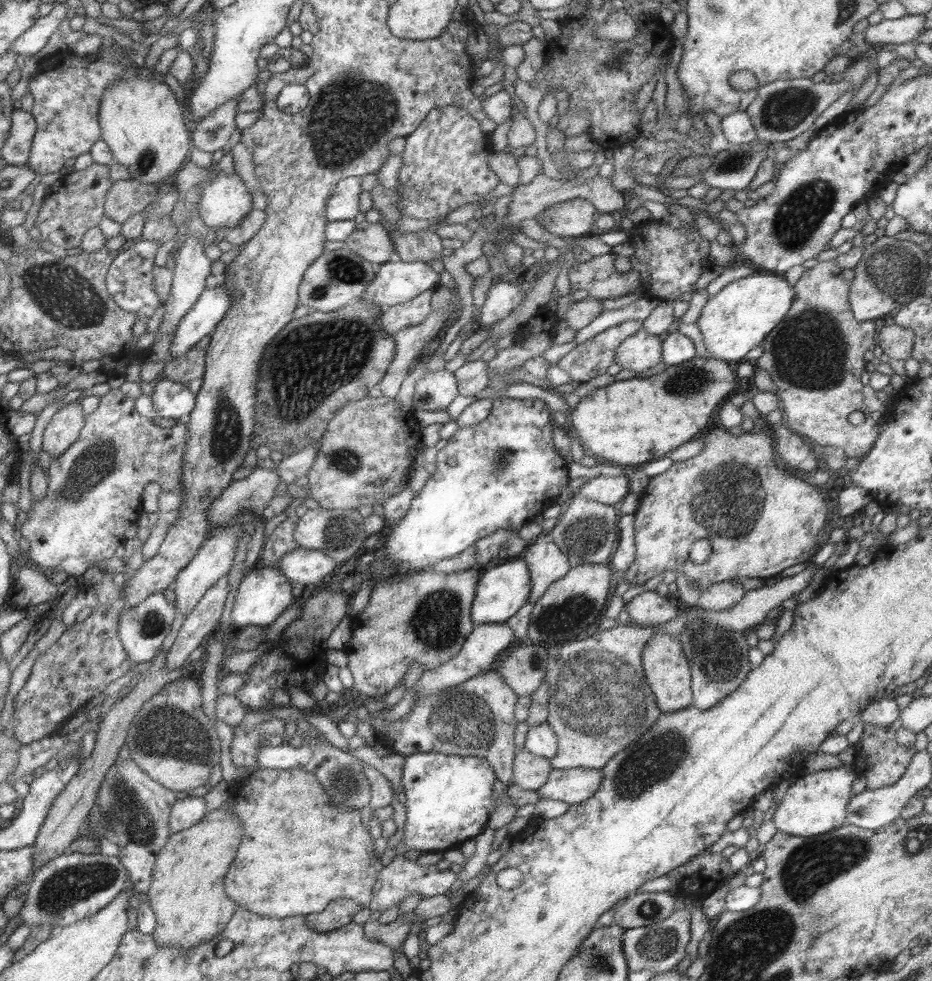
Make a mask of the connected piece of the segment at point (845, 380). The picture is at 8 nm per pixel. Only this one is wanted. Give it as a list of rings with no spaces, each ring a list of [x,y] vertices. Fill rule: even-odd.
[[[820,260],[818,264],[815,264],[813,268],[809,270],[804,270],[801,274],[801,278],[795,282],[795,285],[792,287],[794,290],[794,297],[791,301],[791,306],[789,310],[785,313],[785,316],[781,319],[781,322],[777,326],[773,327],[771,332],[767,333],[767,336],[763,339],[761,344],[762,354],[753,362],[757,368],[762,368],[766,370],[770,376],[771,382],[773,383],[774,393],[779,397],[780,409],[782,410],[782,422],[787,427],[790,428],[793,432],[797,433],[801,437],[806,437],[807,442],[810,443],[813,447],[824,447],[824,446],[834,446],[843,450],[845,456],[851,458],[861,458],[865,456],[866,451],[871,448],[879,430],[877,430],[877,422],[874,422],[869,417],[869,412],[865,404],[863,403],[863,396],[861,394],[862,384],[859,381],[859,376],[863,370],[865,370],[866,361],[863,360],[863,354],[869,350],[869,346],[875,344],[875,324],[872,320],[861,320],[858,321],[852,313],[849,301],[849,282],[841,278],[841,269],[838,268],[838,265],[834,262],[835,260]],[[853,410],[859,410],[863,413],[865,421],[858,426],[852,426],[848,421],[847,417]]]

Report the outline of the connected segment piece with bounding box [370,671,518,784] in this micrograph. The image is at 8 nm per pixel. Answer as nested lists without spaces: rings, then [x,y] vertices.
[[[488,671],[439,693],[418,696],[413,709],[399,720],[387,722],[381,716],[371,720],[370,726],[375,732],[376,742],[395,754],[405,757],[419,752],[439,752],[475,756],[489,763],[497,780],[508,784],[513,782],[513,728],[516,724],[513,706],[517,697],[497,672]]]

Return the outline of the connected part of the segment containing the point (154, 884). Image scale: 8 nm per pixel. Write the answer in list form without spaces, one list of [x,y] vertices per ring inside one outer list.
[[[227,799],[217,810],[199,818],[197,824],[171,833],[155,858],[150,888],[146,893],[155,912],[152,936],[155,944],[189,948],[219,934],[235,910],[235,904],[223,892],[227,866],[235,858],[241,838],[241,826],[229,810]]]

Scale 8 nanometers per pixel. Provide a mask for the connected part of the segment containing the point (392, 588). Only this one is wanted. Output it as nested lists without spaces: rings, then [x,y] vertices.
[[[477,566],[468,568],[467,570],[461,570],[459,572],[435,572],[431,569],[409,573],[405,575],[391,575],[386,580],[375,579],[374,585],[370,591],[368,598],[368,606],[357,616],[353,617],[353,626],[351,639],[347,642],[343,652],[347,654],[347,663],[346,666],[349,668],[351,675],[353,676],[353,685],[352,687],[361,694],[365,696],[372,696],[377,699],[382,699],[385,694],[388,693],[392,688],[395,688],[397,684],[403,683],[405,675],[410,664],[419,664],[423,671],[429,671],[435,668],[438,668],[443,662],[447,662],[452,657],[455,657],[459,650],[462,648],[464,641],[467,639],[469,633],[472,632],[472,628],[475,624],[471,621],[470,618],[470,609],[473,603],[473,598],[475,596],[475,588],[477,588],[477,582],[480,577],[481,569]]]

